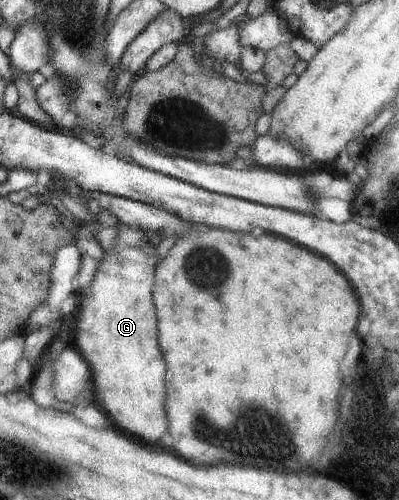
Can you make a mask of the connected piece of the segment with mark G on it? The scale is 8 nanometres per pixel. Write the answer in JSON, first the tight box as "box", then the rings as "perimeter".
{"box":[71,223,167,448],"perimeter":[[[118,223],[115,226],[115,237],[113,244],[110,248],[103,251],[102,256],[99,258],[98,266],[93,274],[91,283],[86,288],[80,288],[75,293],[76,299],[80,307],[76,309],[75,313],[78,319],[76,319],[76,331],[74,331],[74,340],[71,345],[75,351],[84,359],[84,362],[88,365],[91,374],[92,391],[100,399],[102,407],[104,407],[105,415],[110,417],[116,424],[119,431],[123,434],[127,434],[129,437],[134,438],[140,443],[148,441],[146,445],[154,448],[156,441],[162,441],[160,445],[164,447],[164,438],[167,432],[165,421],[165,397],[164,391],[162,391],[162,379],[164,379],[164,363],[162,363],[162,355],[158,351],[158,345],[156,345],[156,327],[154,327],[154,307],[150,303],[150,289],[153,287],[153,274],[157,265],[157,255],[155,254],[155,247],[150,245],[147,241],[146,231]]]}

